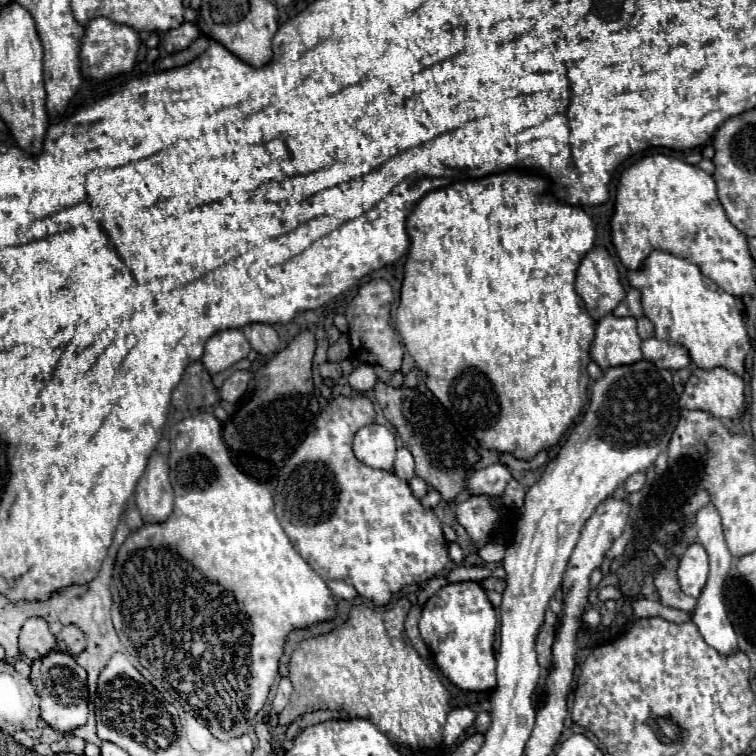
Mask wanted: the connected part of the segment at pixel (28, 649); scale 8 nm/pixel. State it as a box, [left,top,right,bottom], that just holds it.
[18,618,56,660]

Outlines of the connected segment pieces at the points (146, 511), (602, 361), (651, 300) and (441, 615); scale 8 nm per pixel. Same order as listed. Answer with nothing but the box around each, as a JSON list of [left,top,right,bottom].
[[136,452,174,522],[590,314,642,368],[628,250,752,376],[420,582,496,692]]

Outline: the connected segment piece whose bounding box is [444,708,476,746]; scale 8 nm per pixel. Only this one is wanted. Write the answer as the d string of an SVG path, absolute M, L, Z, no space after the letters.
M456 708L456 710L452 710L452 714L448 716L448 722L446 722L446 728L450 732L450 734L444 736L446 746L450 746L468 726L472 726L474 718L476 718L476 714L470 708Z

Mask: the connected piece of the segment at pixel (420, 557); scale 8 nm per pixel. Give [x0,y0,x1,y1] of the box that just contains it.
[274,396,448,606]

